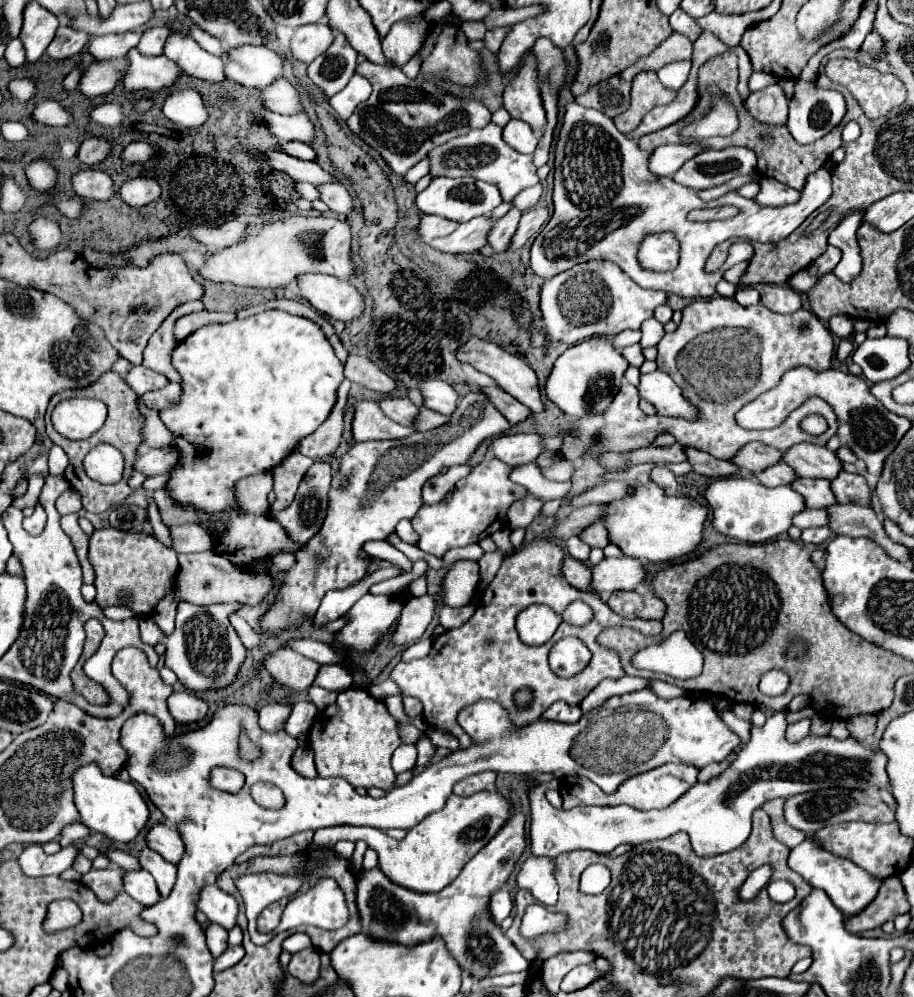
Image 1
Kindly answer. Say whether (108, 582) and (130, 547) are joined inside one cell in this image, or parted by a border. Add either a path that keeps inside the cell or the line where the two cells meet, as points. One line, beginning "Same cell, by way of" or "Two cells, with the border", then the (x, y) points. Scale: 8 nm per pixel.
Same cell, by way of (110, 572)

